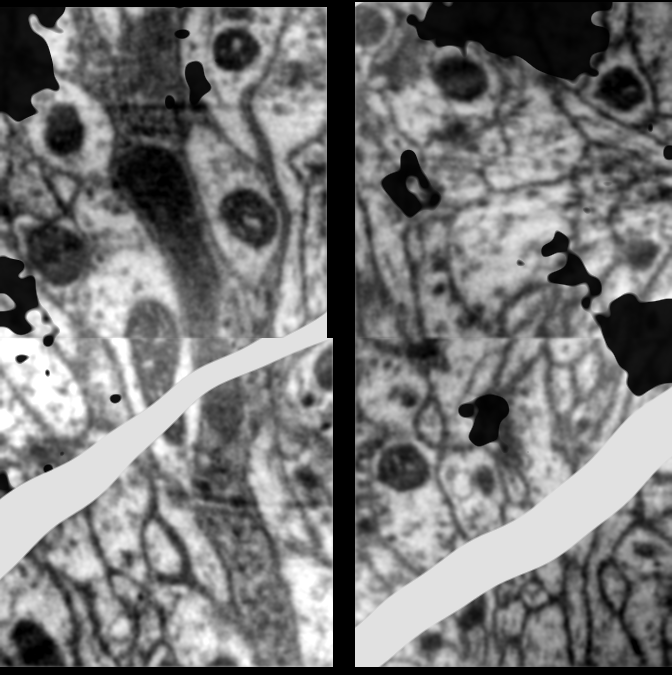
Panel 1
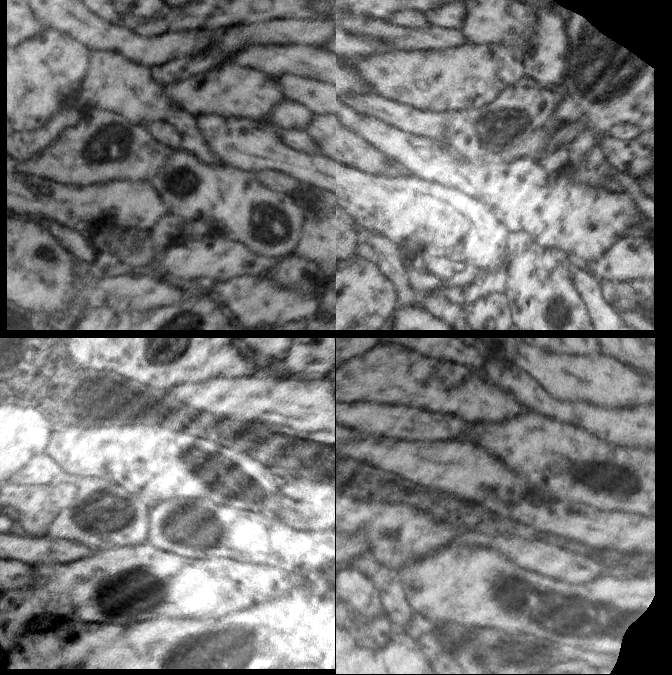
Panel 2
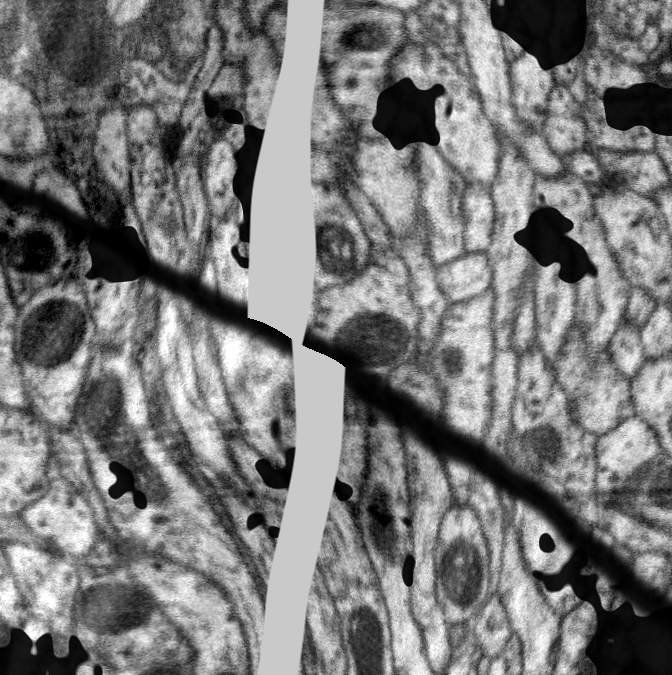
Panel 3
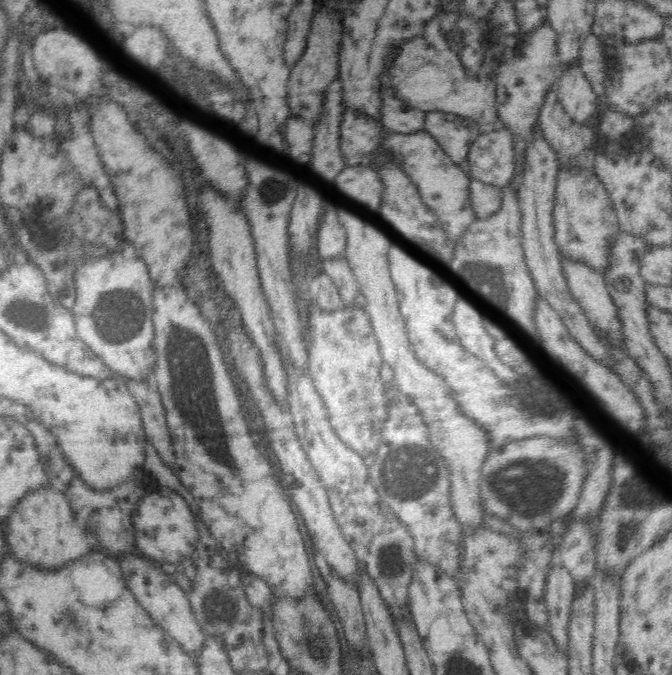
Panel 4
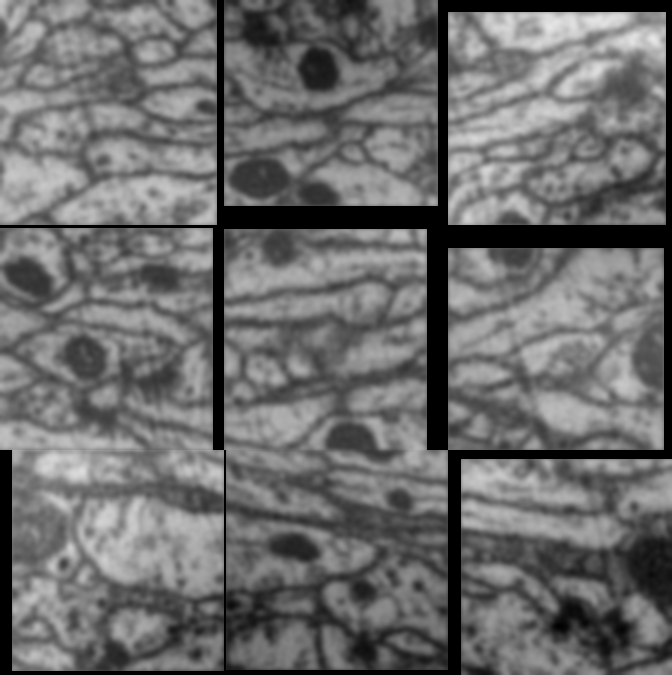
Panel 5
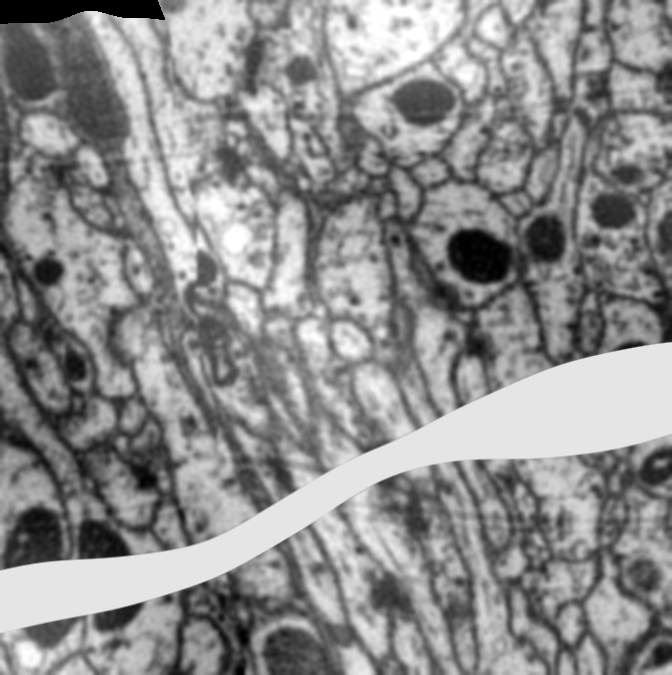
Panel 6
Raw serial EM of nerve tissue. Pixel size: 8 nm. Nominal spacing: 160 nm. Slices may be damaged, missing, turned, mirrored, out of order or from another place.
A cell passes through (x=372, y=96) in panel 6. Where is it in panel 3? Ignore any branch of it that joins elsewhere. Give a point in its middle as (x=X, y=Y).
(x=457, y=119)

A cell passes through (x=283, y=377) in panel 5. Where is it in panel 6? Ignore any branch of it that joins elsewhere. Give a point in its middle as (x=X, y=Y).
(x=353, y=343)

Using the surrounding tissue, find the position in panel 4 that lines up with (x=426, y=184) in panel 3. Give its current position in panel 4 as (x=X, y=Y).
(x=448, y=145)

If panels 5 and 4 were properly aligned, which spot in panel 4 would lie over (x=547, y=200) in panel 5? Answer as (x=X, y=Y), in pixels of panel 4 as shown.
(x=430, y=19)

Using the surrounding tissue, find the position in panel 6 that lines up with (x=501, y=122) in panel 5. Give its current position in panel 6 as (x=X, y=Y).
(x=536, y=75)

